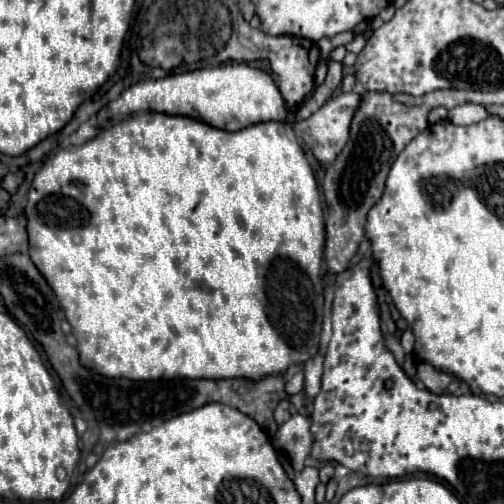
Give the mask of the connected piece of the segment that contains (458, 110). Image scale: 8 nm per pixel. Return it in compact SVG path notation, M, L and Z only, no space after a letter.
M464 103L464 105L458 105L448 111L448 119L456 125L472 125L472 123L478 123L488 117L492 117L492 115L486 111L484 105L478 105L478 103Z

